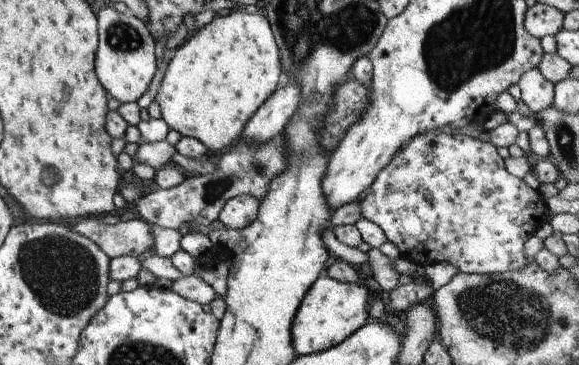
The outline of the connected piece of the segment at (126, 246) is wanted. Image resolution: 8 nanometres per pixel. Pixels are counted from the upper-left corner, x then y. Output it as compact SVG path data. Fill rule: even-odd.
M95 217L81 218L71 229L90 239L108 258L119 256L140 256L147 249L153 247L153 234L151 226L145 220L132 219L111 224L102 223Z

